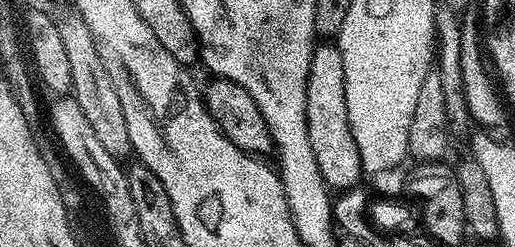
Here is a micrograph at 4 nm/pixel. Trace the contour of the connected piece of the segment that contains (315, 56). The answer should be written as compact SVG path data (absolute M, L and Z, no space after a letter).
M316 46L311 52L309 77L305 89L307 106L307 128L309 145L313 145L313 157L317 157L317 169L328 188L351 189L356 186L359 175L364 174L363 162L357 149L357 141L351 132L351 122L347 112L347 86L343 55L338 46Z

